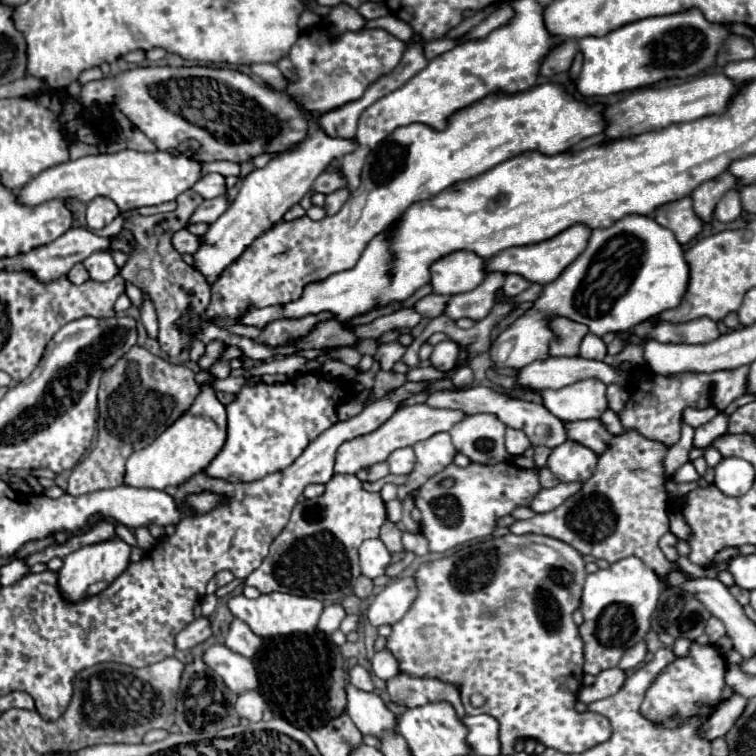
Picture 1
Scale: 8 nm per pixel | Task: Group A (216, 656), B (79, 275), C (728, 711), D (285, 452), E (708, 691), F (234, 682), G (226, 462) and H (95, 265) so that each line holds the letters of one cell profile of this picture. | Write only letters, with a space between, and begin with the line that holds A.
A F
B
C
D G
E
H

